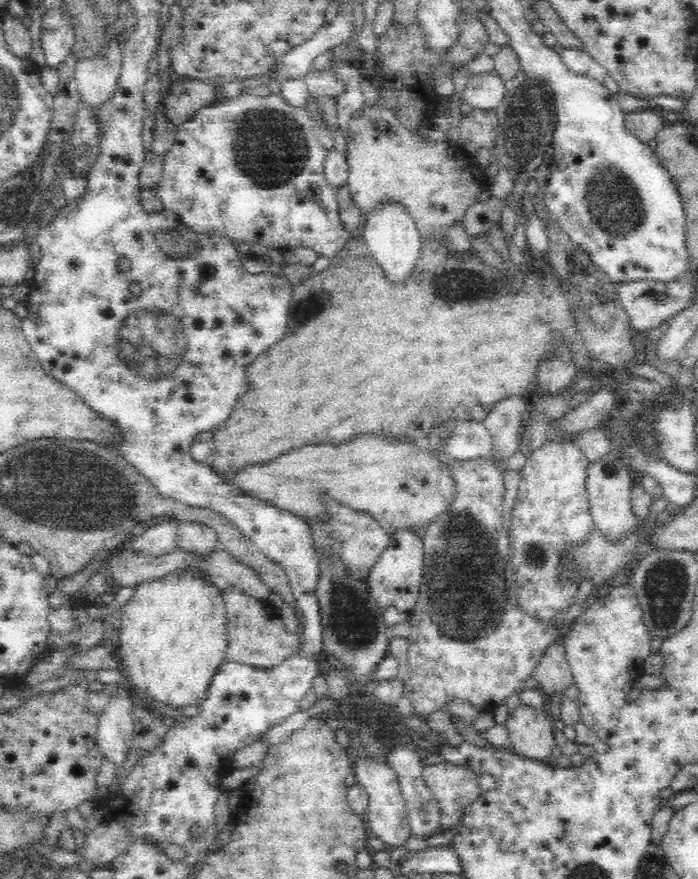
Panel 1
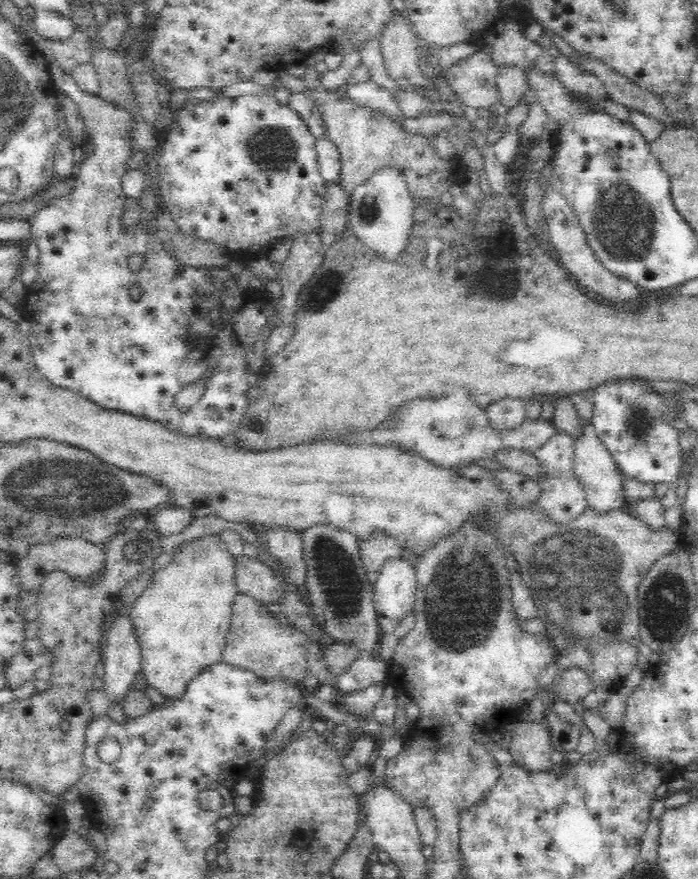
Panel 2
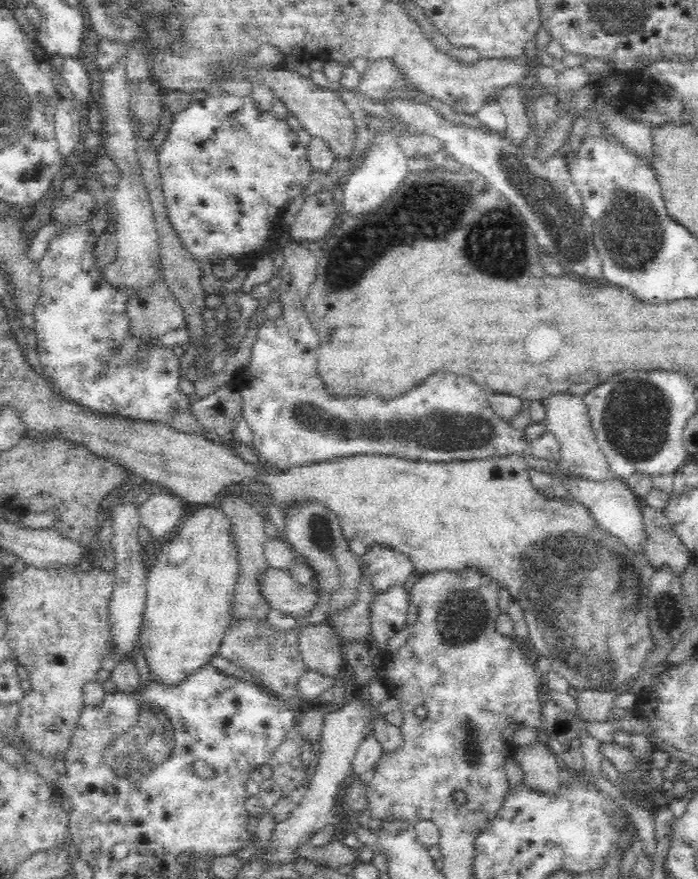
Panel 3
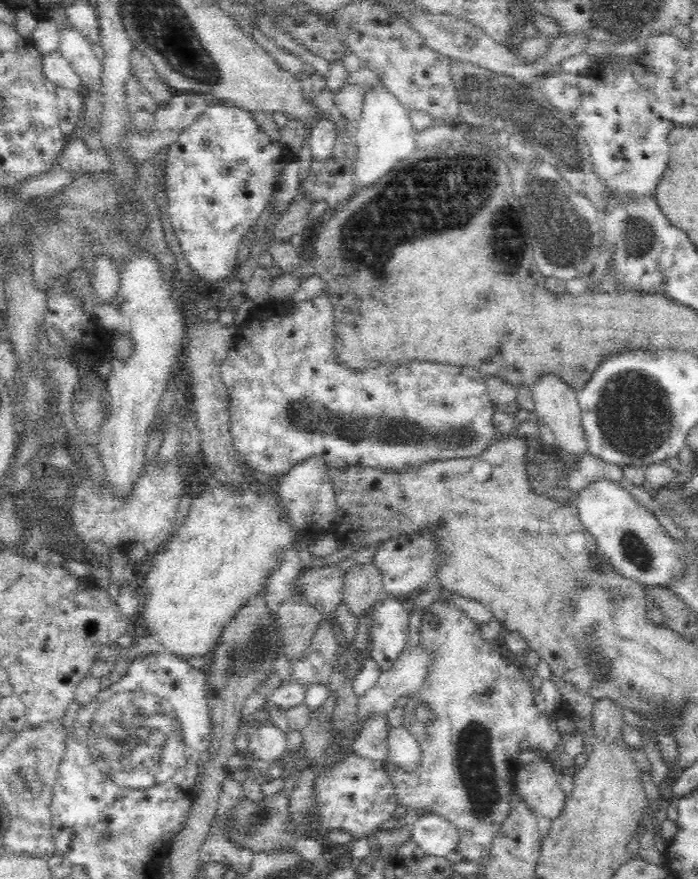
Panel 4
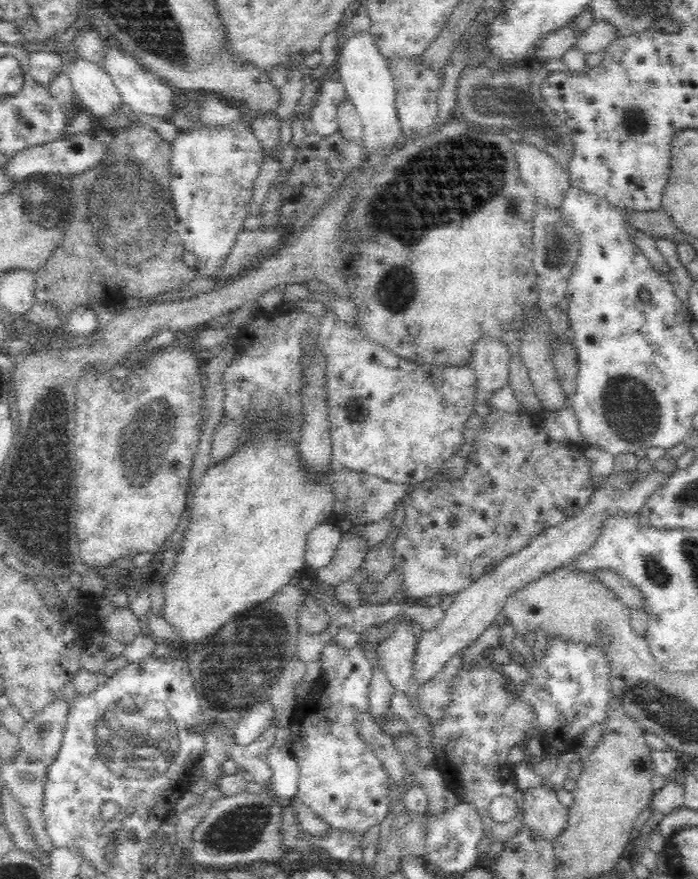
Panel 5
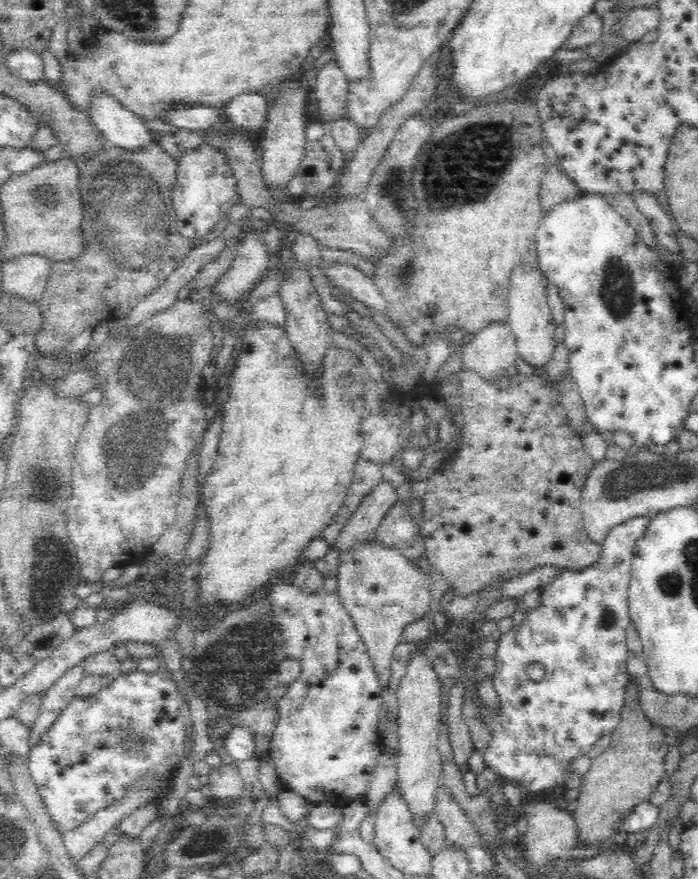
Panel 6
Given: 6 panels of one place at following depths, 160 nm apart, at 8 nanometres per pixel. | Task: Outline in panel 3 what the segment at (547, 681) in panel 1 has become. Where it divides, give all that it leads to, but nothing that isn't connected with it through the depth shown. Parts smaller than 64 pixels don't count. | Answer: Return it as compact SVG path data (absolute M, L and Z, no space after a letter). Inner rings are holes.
M580 691L578 698L581 715L588 722L608 722L612 718L612 712L616 708L614 698L616 691Z

